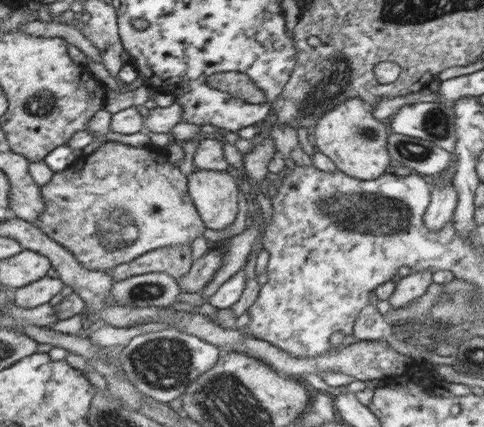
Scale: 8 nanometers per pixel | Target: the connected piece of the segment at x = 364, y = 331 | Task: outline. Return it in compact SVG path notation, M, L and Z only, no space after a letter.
M371 303L366 305L357 316L353 335L362 343L394 338L392 336L392 325L386 323L384 315L378 311L376 305Z

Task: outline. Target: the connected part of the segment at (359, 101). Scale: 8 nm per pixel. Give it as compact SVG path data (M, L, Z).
M360 97L342 100L333 110L324 113L311 135L312 145L348 177L373 180L383 176L386 168L394 164L386 149L389 136L386 124L374 118L370 104Z

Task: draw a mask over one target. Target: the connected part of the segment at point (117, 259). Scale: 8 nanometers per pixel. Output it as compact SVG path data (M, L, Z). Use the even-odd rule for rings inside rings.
M101 109L88 121L85 130L93 137L91 148L70 167L66 167L63 172L56 172L45 186L40 186L41 196L45 198L47 204L42 214L38 215L38 219L32 222L52 240L58 236L56 240L60 240L60 245L66 248L83 268L88 270L105 271L158 248L191 244L194 239L204 234L206 228L200 213L196 212L192 204L193 200L190 200L188 196L188 180L178 167L174 167L167 160L167 150L156 146L146 149L135 148L113 141L110 130L112 116L112 113ZM104 210L122 210L124 214L132 216L134 226L138 228L138 237L132 244L108 252L97 241L97 226L100 222L100 214Z

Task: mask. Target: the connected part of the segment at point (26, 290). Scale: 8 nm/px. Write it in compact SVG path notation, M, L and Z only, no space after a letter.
M44 276L22 288L11 291L12 300L22 308L36 308L46 304L64 288L61 277Z

